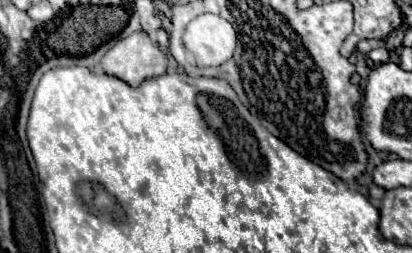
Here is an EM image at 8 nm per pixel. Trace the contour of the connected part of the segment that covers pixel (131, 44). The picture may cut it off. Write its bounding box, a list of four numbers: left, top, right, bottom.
[101,31,167,85]

